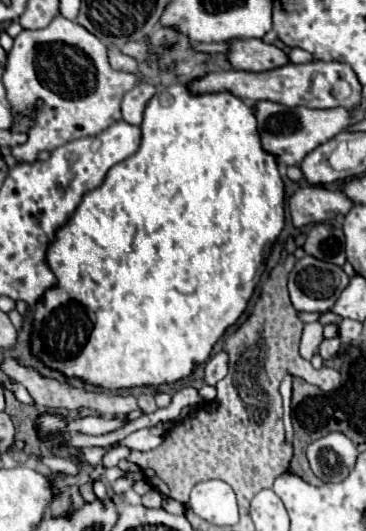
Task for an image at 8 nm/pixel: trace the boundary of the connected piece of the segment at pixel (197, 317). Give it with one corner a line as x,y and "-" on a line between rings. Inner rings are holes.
173,83
157,91
143,111
143,141
135,155
117,163
105,177
103,185
89,191
69,223
57,231
55,241
47,249
47,263
57,277
57,287
45,293
43,303
35,307
35,335
31,341
33,355
47,367
67,377
81,377
87,383
105,389
131,389
139,385
163,385
187,377
195,365
205,363
213,345
247,309
247,303
265,271
271,239
277,239
285,221
285,185
277,169
277,157
261,145
255,107
243,103
229,91
193,95
189,83

